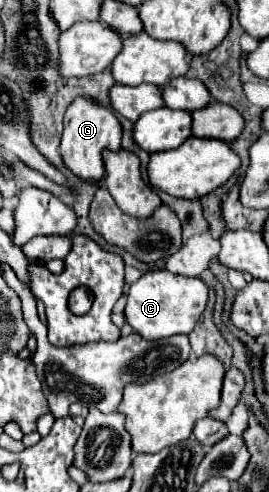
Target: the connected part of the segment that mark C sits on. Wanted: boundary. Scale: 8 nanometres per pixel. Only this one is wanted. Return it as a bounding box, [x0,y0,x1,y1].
[125,270,207,340]

